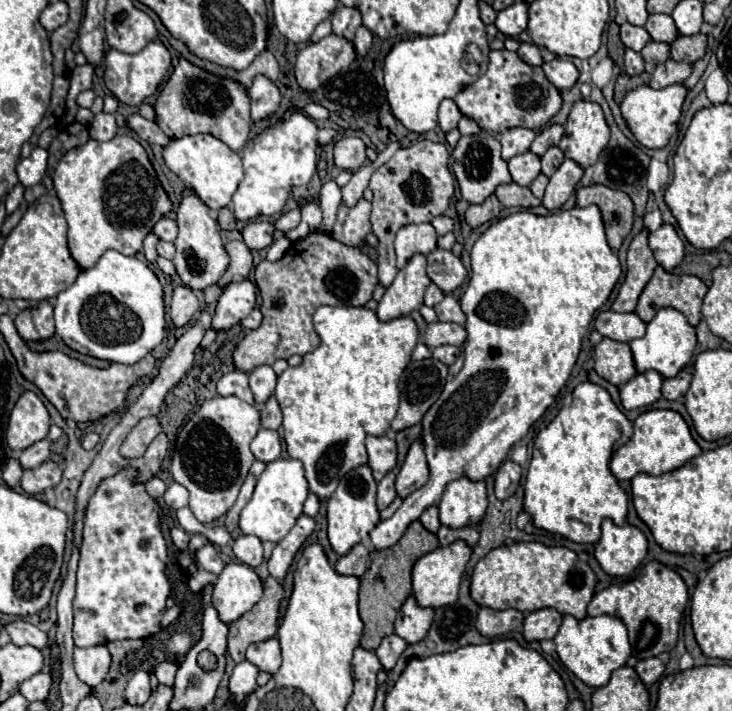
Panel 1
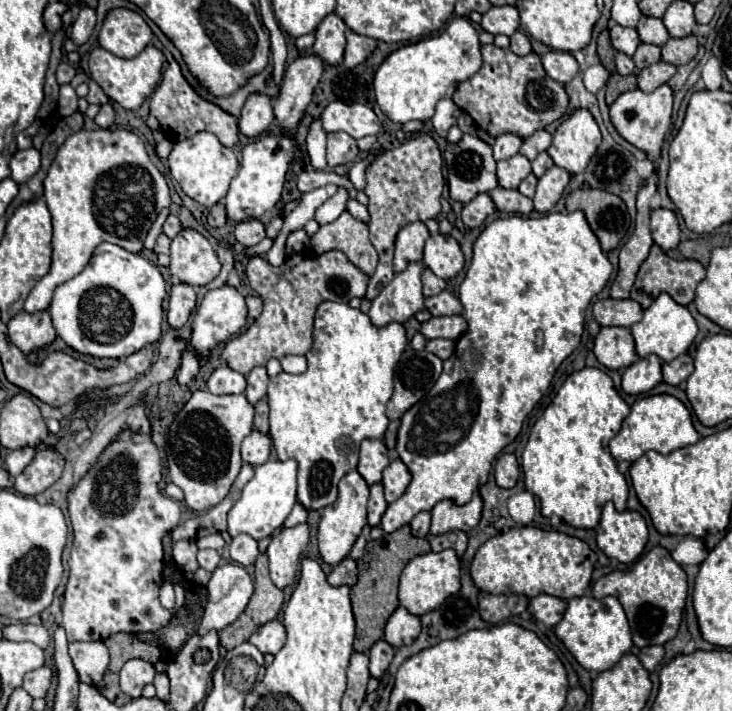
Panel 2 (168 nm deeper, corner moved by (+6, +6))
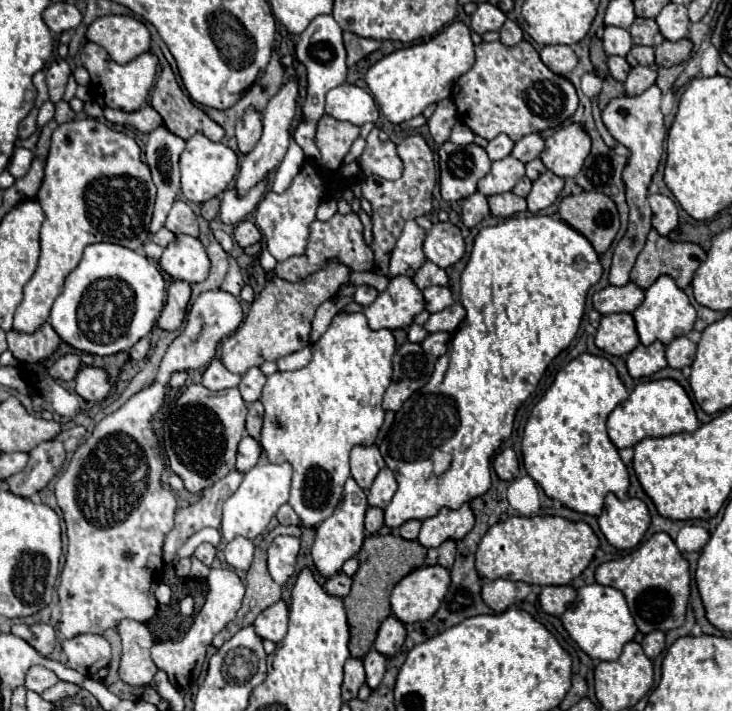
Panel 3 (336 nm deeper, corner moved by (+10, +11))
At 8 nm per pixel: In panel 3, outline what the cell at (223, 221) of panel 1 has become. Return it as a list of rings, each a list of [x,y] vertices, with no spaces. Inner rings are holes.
[[[213,197],[213,199],[205,201],[205,203],[201,205],[201,215],[203,215],[203,219],[213,221],[213,219],[217,217],[217,213],[219,213],[219,203],[221,203],[219,197]]]

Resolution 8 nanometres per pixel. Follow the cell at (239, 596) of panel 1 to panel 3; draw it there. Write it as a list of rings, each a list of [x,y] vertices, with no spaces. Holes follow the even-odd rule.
[[[211,569],[209,577],[207,577],[207,585],[209,585],[209,593],[205,597],[205,605],[201,607],[201,611],[197,613],[191,629],[187,631],[187,635],[181,641],[165,641],[165,643],[155,643],[151,649],[151,659],[155,661],[157,669],[165,671],[171,685],[181,693],[187,695],[189,689],[197,683],[199,671],[203,667],[205,661],[205,653],[207,647],[211,645],[211,639],[215,637],[215,633],[219,633],[229,621],[233,621],[233,617],[237,615],[239,607],[241,607],[241,599],[245,595],[245,587],[241,583],[241,579],[231,571],[231,569]]]

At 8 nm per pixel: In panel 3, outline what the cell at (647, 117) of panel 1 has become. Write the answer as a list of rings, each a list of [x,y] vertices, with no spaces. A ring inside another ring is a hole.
[[[651,85],[645,93],[641,93],[637,97],[627,97],[627,95],[617,97],[603,109],[601,115],[603,115],[603,123],[605,123],[607,131],[621,145],[625,145],[629,149],[629,161],[623,169],[625,195],[627,195],[627,205],[629,205],[629,229],[613,251],[613,265],[609,271],[611,285],[625,285],[629,281],[629,273],[635,265],[635,259],[645,245],[647,233],[651,229],[651,209],[649,209],[649,201],[647,201],[647,187],[661,161],[663,139],[665,139],[663,113],[661,113],[661,89],[657,85]]]

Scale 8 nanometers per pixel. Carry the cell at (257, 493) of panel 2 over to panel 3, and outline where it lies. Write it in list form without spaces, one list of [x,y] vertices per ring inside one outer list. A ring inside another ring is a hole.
[[[289,463],[255,465],[249,473],[245,473],[239,489],[223,505],[223,523],[221,523],[223,539],[231,541],[237,535],[255,539],[257,535],[261,535],[267,529],[269,521],[275,517],[277,509],[283,503],[287,503],[289,487],[291,487],[291,465]]]

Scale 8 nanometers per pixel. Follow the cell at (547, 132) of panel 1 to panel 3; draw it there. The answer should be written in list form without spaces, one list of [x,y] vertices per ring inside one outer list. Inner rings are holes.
[[[531,133],[531,135],[525,135],[521,141],[515,143],[511,155],[515,159],[519,159],[521,163],[529,163],[529,161],[533,161],[533,159],[537,159],[541,155],[543,147],[545,147],[545,141],[541,139],[541,135]]]

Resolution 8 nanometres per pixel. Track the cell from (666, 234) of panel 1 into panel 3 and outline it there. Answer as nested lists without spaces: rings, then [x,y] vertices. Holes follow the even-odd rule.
[[[661,193],[649,195],[649,205],[651,205],[651,211],[653,211],[653,227],[661,235],[669,235],[677,227],[677,219],[679,219],[677,205]]]

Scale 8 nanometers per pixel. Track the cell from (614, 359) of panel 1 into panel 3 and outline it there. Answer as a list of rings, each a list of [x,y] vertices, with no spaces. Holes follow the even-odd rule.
[[[631,313],[603,315],[595,335],[595,343],[609,355],[627,355],[639,345],[635,321]]]

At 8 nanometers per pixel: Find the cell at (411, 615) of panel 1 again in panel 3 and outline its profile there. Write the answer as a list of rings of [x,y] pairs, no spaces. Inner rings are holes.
[[[387,617],[379,627],[373,647],[385,657],[393,657],[403,647],[403,641],[405,641],[405,625],[395,617]]]

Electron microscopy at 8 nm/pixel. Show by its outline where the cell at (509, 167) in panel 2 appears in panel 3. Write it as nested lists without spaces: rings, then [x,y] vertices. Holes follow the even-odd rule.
[[[509,155],[505,159],[493,161],[491,171],[477,183],[477,191],[485,197],[507,193],[517,185],[517,181],[523,175],[525,175],[525,165]]]

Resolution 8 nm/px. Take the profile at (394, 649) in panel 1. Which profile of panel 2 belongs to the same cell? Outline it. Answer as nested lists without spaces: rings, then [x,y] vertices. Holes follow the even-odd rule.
[[[379,640],[373,644],[373,648],[369,650],[369,670],[371,670],[371,676],[375,678],[381,678],[381,674],[389,668],[391,660],[393,660],[393,654],[395,654],[395,648],[389,646],[385,640]]]

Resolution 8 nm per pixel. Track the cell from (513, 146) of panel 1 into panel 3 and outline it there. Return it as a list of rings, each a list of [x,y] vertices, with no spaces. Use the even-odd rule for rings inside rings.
[[[497,135],[495,139],[489,141],[485,151],[487,151],[491,161],[499,161],[499,159],[507,157],[511,153],[511,149],[513,149],[513,141],[507,135]]]

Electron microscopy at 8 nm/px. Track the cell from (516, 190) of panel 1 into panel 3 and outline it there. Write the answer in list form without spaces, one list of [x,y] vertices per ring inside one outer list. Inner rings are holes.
[[[509,191],[509,193],[501,193],[501,195],[491,195],[489,209],[491,209],[491,215],[505,219],[505,217],[511,217],[515,213],[527,211],[527,203],[523,197],[517,197],[515,193]]]

